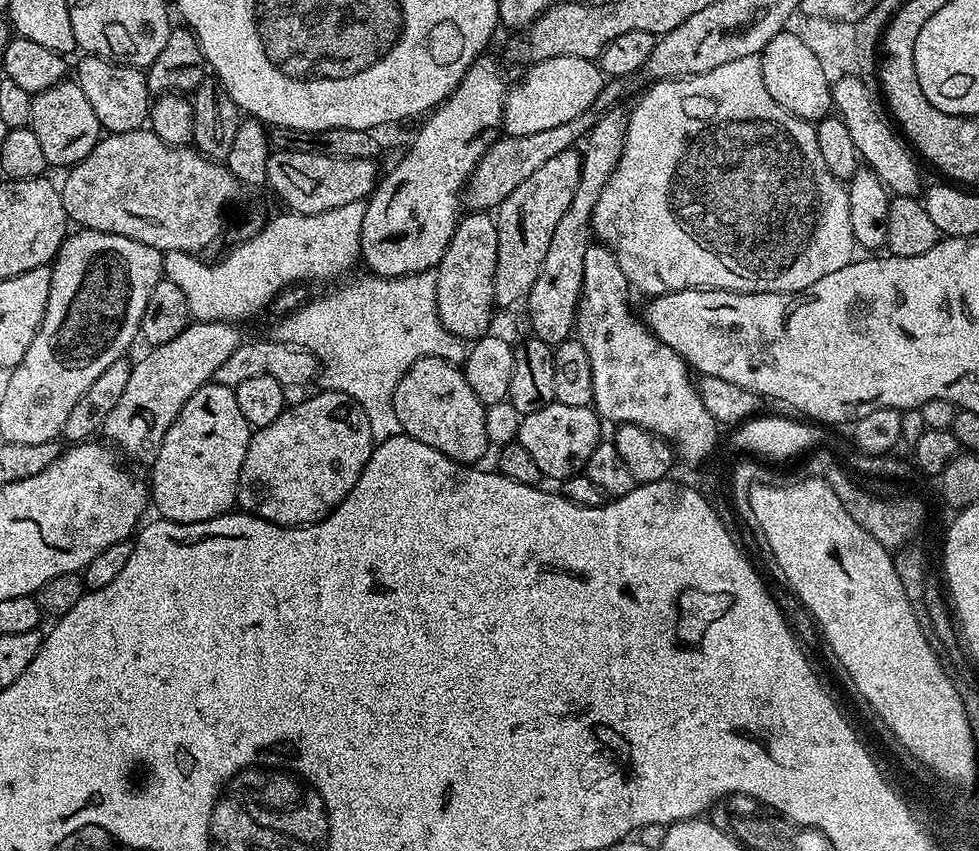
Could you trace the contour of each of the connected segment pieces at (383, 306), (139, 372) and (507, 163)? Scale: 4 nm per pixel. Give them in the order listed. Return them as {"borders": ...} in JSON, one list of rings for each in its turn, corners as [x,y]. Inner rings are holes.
{"borders":[[[[435,271],[415,272],[409,276],[373,276],[364,274],[361,280],[352,280],[329,296],[309,299],[295,312],[287,313],[277,326],[275,335],[285,344],[305,348],[316,356],[322,365],[323,387],[334,392],[344,392],[362,406],[368,416],[373,441],[389,440],[401,435],[400,423],[394,414],[394,390],[402,382],[402,374],[424,356],[437,356],[460,366],[468,356],[465,341],[458,339],[442,326],[436,309]]],[[[201,320],[189,323],[178,338],[149,347],[148,353],[133,363],[130,382],[126,382],[121,400],[114,405],[114,410],[110,410],[110,414],[106,414],[103,439],[118,446],[125,457],[142,455],[147,444],[159,446],[185,402],[202,385],[209,383],[215,377],[218,366],[222,366],[222,362],[238,350],[242,335],[236,328],[239,327],[227,320]]],[[[639,75],[614,76],[605,79],[598,98],[594,98],[590,107],[582,114],[578,114],[578,118],[570,118],[570,122],[562,122],[562,126],[554,126],[554,130],[538,130],[538,134],[521,136],[501,135],[486,150],[486,154],[482,154],[478,166],[474,166],[474,170],[468,175],[468,181],[464,183],[462,189],[463,207],[473,212],[488,212],[499,208],[502,201],[510,198],[510,193],[519,184],[526,182],[526,178],[530,178],[534,170],[539,170],[543,164],[550,162],[554,154],[562,154],[562,150],[583,141],[602,114],[613,111],[619,105],[616,104],[619,100],[630,95],[636,87],[637,89],[641,87],[640,79]]]]}

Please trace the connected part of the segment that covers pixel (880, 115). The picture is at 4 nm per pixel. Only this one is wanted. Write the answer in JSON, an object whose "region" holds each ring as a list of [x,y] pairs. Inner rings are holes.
{"region":[[[840,76],[837,80],[835,77],[832,84],[835,111],[840,120],[846,122],[846,130],[850,130],[850,138],[854,138],[854,146],[860,151],[861,161],[871,168],[874,174],[878,174],[889,193],[919,197],[922,187],[920,188],[920,172],[916,169],[917,157],[894,127],[881,97],[873,92],[856,76]]]}

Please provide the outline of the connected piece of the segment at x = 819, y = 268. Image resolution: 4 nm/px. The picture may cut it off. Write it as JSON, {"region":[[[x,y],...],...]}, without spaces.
{"region":[[[747,56],[746,58],[738,58],[738,62],[726,62],[726,66],[718,66],[718,70],[710,70],[706,74],[682,76],[678,80],[657,80],[648,87],[652,88],[646,89],[647,87],[645,87],[643,89],[643,92],[645,91],[644,97],[633,106],[632,113],[630,111],[627,113],[628,125],[626,126],[620,161],[616,163],[612,177],[606,182],[606,186],[594,206],[590,223],[595,239],[604,247],[609,248],[614,254],[614,258],[618,258],[618,266],[622,270],[622,274],[626,274],[629,285],[635,291],[637,288],[638,291],[645,292],[645,297],[648,298],[660,296],[664,292],[677,292],[687,288],[717,288],[720,292],[801,292],[806,290],[806,286],[814,286],[814,282],[818,282],[818,278],[826,278],[826,274],[834,274],[834,270],[842,270],[842,266],[852,263],[857,255],[858,245],[854,238],[854,229],[850,226],[848,189],[838,178],[834,178],[834,174],[830,174],[830,170],[826,170],[826,161],[822,159],[822,150],[818,150],[815,123],[782,110],[782,106],[778,106],[778,102],[774,102],[774,98],[770,98],[770,90],[766,90],[766,82],[762,82],[762,66],[759,56]]]}

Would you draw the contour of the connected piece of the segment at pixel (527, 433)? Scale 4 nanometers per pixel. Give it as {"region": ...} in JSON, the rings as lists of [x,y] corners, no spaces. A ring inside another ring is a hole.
{"region":[[[558,403],[547,404],[542,410],[527,413],[520,422],[518,443],[526,446],[530,458],[534,458],[541,477],[548,476],[559,482],[567,476],[577,475],[602,442],[600,436],[602,421],[589,406],[562,406]]]}

